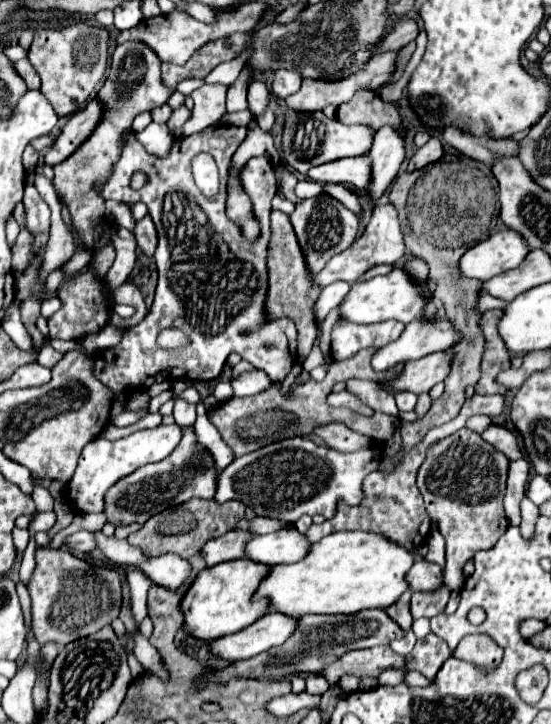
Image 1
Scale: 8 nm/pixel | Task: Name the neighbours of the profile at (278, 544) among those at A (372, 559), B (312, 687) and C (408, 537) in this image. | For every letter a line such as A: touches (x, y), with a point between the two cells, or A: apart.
A: touches (295, 561)
B: apart
C: touches (306, 539)

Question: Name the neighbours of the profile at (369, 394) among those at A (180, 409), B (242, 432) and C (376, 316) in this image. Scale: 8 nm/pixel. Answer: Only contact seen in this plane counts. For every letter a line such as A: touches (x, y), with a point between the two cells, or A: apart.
A: apart
B: touches (386, 413)
C: apart

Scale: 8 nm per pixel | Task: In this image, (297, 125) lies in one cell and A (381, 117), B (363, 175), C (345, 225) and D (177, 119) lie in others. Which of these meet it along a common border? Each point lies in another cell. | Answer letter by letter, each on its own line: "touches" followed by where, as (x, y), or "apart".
A: touches (355, 124)
B: touches (333, 161)
C: touches (290, 168)
D: apart

